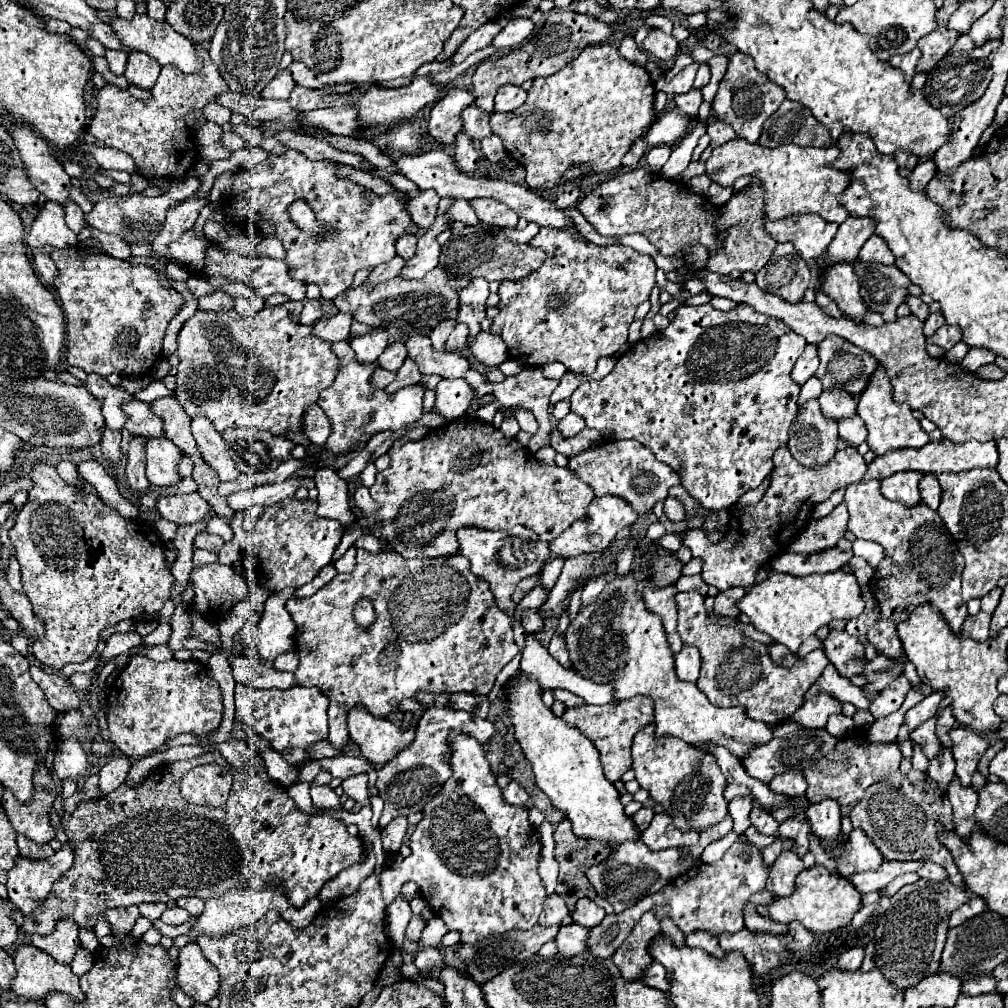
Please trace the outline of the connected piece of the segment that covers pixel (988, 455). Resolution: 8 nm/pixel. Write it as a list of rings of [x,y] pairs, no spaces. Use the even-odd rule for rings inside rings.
[[[930,440],[922,448],[910,448],[910,450],[896,450],[896,452],[886,452],[884,456],[876,456],[872,464],[868,464],[866,478],[876,478],[884,480],[896,472],[902,470],[918,470],[918,472],[930,472],[930,474],[942,474],[942,472],[962,472],[962,470],[972,470],[972,468],[996,468],[998,466],[998,448],[996,442],[976,442],[970,440],[968,444],[952,444],[950,440]]]

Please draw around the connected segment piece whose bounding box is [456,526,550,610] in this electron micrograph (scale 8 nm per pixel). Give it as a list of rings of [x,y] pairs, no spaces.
[[[516,526],[512,532],[460,528],[456,536],[460,540],[460,554],[464,554],[470,560],[472,572],[490,584],[490,590],[494,592],[496,602],[500,602],[500,606],[506,610],[514,610],[510,596],[516,584],[526,576],[538,574],[540,568],[546,564],[546,558],[550,556],[548,542],[540,540],[538,534],[526,526]]]

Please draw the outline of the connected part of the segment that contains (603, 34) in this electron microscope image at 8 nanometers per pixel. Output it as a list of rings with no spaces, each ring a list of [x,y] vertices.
[[[550,10],[546,12],[546,22],[538,30],[536,36],[526,40],[520,48],[508,52],[506,56],[500,56],[498,60],[484,60],[478,64],[474,76],[472,76],[472,94],[474,94],[474,106],[484,110],[484,112],[494,112],[494,96],[496,90],[504,84],[516,84],[520,86],[524,80],[532,80],[538,76],[552,76],[560,68],[564,68],[568,62],[572,62],[580,50],[584,50],[588,44],[604,42],[612,34],[612,26],[588,16],[588,14],[578,14],[572,10]]]

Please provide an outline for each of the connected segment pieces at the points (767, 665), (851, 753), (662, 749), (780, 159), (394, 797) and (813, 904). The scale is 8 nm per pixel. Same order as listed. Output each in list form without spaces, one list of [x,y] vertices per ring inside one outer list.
[[[678,592],[674,600],[678,606],[678,634],[686,646],[696,646],[702,656],[702,670],[696,686],[714,706],[744,706],[748,718],[764,724],[780,724],[804,704],[806,692],[818,682],[828,664],[824,652],[814,650],[792,668],[774,666],[764,644],[746,638],[736,628],[716,626],[708,618],[704,598],[698,592]]]
[[[856,734],[844,736],[838,740],[838,746],[828,756],[824,756],[824,760],[818,760],[816,764],[812,764],[812,768],[804,770],[808,782],[806,798],[812,804],[822,802],[826,798],[836,798],[840,806],[854,806],[856,802],[862,800],[868,786],[872,786],[874,782],[882,782],[890,774],[898,772],[900,762],[902,762],[902,752],[896,742],[870,744],[864,740],[862,734],[858,738]]]
[[[650,724],[634,736],[632,760],[632,770],[636,772],[638,784],[650,792],[650,798],[664,808],[674,826],[682,832],[702,832],[726,818],[728,802],[724,798],[724,788],[728,782],[724,780],[720,766],[716,764],[716,758],[712,754],[694,748],[674,736],[656,740],[654,724]]]
[[[734,138],[732,142],[722,144],[722,146],[712,150],[712,156],[706,160],[706,174],[714,182],[718,182],[720,186],[728,186],[728,188],[734,184],[736,178],[746,176],[746,174],[760,178],[764,188],[766,188],[766,216],[768,216],[768,220],[780,220],[780,218],[802,216],[802,214],[820,214],[828,222],[842,224],[846,218],[850,218],[850,214],[840,204],[840,198],[842,198],[844,190],[848,188],[848,184],[852,182],[852,172],[850,170],[838,170],[832,166],[832,162],[838,158],[838,154],[840,154],[840,148],[836,148],[836,146],[802,148],[796,144],[784,144],[778,148],[764,148],[760,144],[750,144],[742,138]]]
[[[428,708],[416,728],[416,738],[410,744],[410,748],[402,750],[390,764],[378,770],[378,780],[376,788],[380,792],[380,798],[384,800],[384,812],[380,816],[380,830],[400,814],[412,814],[420,812],[444,786],[448,778],[452,778],[450,772],[450,756],[452,756],[452,744],[448,742],[450,732],[464,732],[468,736],[474,736],[480,746],[486,746],[490,738],[494,736],[494,724],[488,718],[478,718],[472,716],[470,712],[464,710],[454,710],[454,708]]]
[[[812,866],[812,868],[800,872],[800,876],[796,878],[796,890],[792,896],[776,898],[774,904],[770,904],[768,908],[758,906],[758,912],[764,918],[770,918],[774,922],[790,924],[790,922],[798,920],[808,930],[812,930],[816,934],[824,934],[824,932],[834,932],[838,928],[848,926],[850,920],[854,918],[854,914],[860,910],[860,906],[862,906],[862,894],[856,892],[856,888],[850,884],[850,880],[846,880],[838,874],[832,876],[826,868]]]

